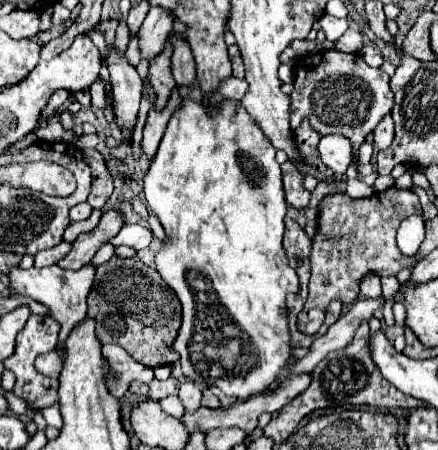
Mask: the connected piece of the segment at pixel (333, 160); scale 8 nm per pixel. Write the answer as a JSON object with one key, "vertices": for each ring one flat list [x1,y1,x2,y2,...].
{"vertices":[[330,134,330,136,322,136,320,144,318,144,318,150,320,150,320,158,322,162,334,172,334,174,346,174,348,166,356,164,358,172,362,176,368,176,370,172,374,171,374,168,370,164,362,164,358,162,358,158,354,156,354,148,352,148,352,142,346,138,346,136,340,136,340,134]]}

